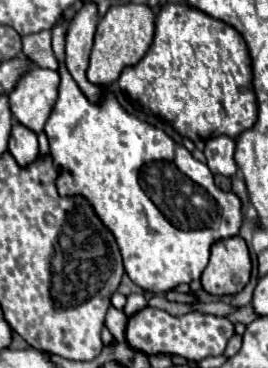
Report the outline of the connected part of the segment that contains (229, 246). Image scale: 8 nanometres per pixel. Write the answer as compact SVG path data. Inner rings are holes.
M236 235L236 237L228 237L226 241L214 243L210 263L202 273L202 285L212 295L220 295L220 297L222 295L236 295L250 281L250 273L252 273L252 259L250 259L248 245L240 235Z

